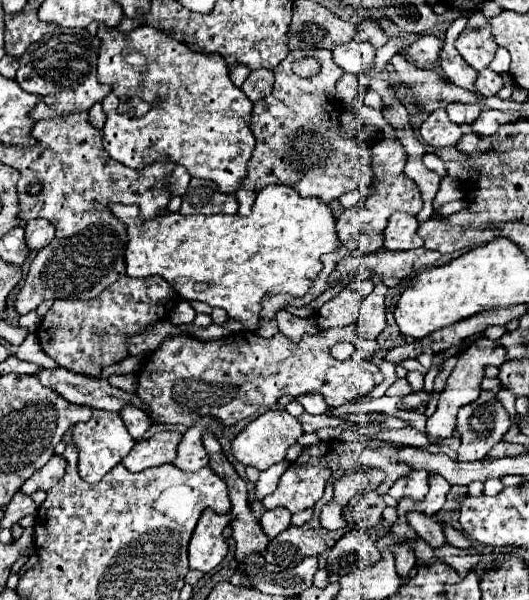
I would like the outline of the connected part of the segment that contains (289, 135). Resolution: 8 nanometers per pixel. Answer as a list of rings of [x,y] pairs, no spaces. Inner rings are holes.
[[[293,50],[273,68],[273,74],[273,92],[253,104],[249,128],[255,136],[255,150],[247,166],[249,172],[235,194],[239,200],[237,214],[247,216],[257,192],[267,184],[291,186],[301,196],[313,196],[325,204],[337,200],[349,190],[369,186],[373,178],[369,150],[359,146],[355,138],[341,138],[337,132],[343,104],[335,96],[335,82],[345,72],[333,64],[331,50]],[[305,56],[313,56],[321,62],[321,72],[315,78],[299,78],[291,70],[293,60]]]

